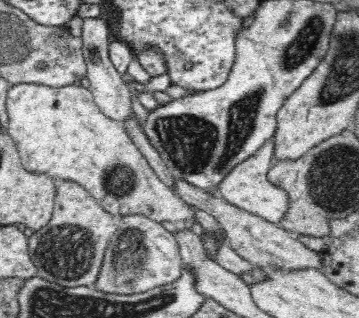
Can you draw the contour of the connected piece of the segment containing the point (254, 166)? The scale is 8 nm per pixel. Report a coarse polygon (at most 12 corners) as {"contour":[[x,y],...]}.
{"contour":[[273,139],[218,183],[226,203],[278,224],[289,199],[270,184]]}

